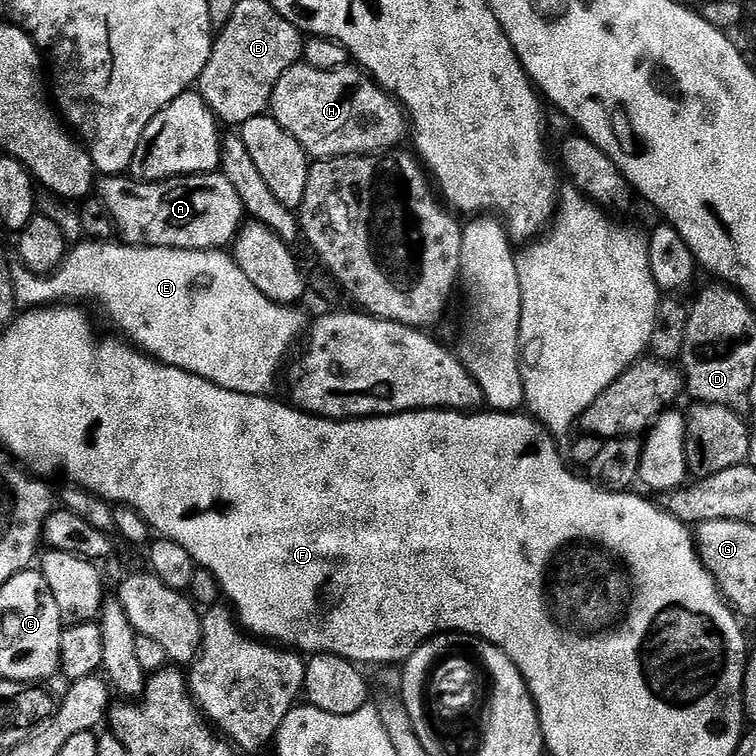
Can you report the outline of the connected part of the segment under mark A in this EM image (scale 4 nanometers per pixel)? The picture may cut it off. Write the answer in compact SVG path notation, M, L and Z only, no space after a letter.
M219 171L202 176L176 176L173 180L162 180L154 184L133 180L124 174L104 176L101 181L98 184L98 199L106 206L106 210L110 210L115 235L123 243L132 244L135 248L181 248L219 252L235 241L236 235L246 223L242 198L238 198L233 184L226 182Z

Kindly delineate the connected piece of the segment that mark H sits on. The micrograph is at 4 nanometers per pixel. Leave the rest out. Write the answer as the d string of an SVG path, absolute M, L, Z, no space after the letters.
M309 64L294 65L274 86L270 105L271 115L285 128L312 158L331 158L334 156L371 156L396 150L405 143L410 132L410 121L399 100L384 91L367 72L356 66L345 66L333 72L319 72Z

